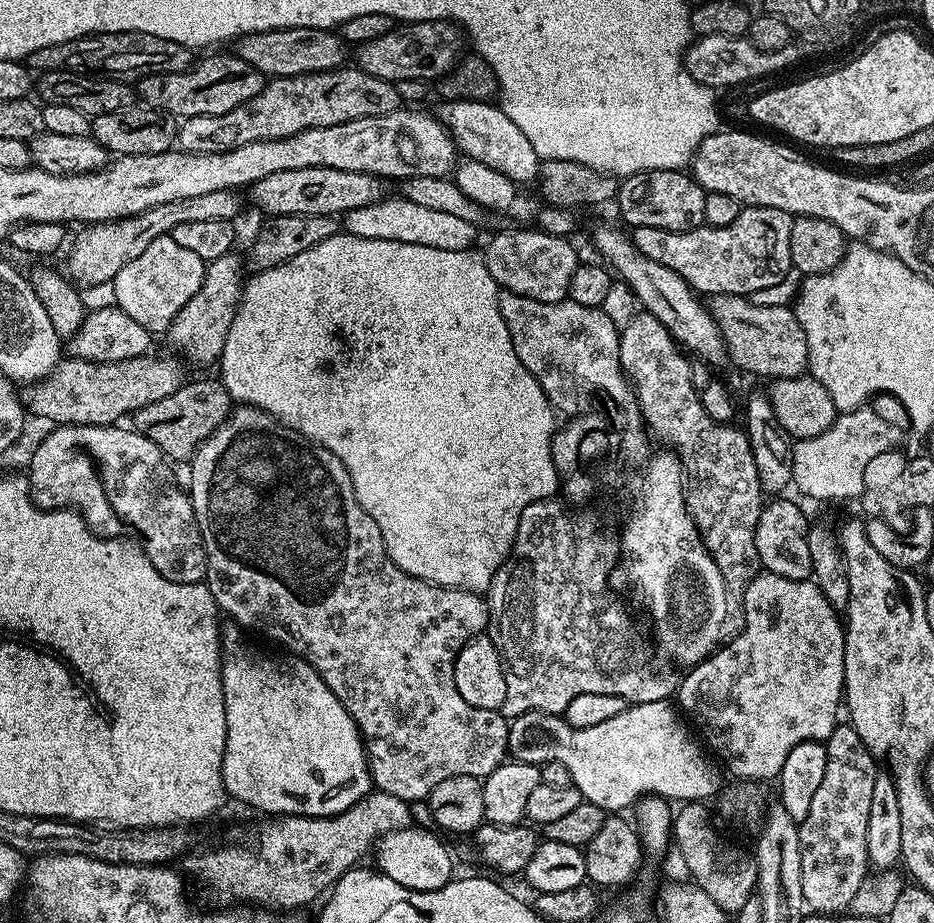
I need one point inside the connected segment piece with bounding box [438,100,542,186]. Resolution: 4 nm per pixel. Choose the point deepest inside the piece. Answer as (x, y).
(479, 128)

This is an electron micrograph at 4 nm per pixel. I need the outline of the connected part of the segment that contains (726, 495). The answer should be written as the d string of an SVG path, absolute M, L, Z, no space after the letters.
M640 310L620 332L620 365L640 407L647 431L653 437L665 440L667 447L680 457L680 466L686 477L686 499L688 512L696 529L700 531L700 539L708 547L718 570L722 570L722 578L730 590L743 590L761 571L762 565L758 558L758 546L754 542L754 534L758 526L762 507L762 489L758 478L758 468L754 466L754 456L750 450L747 431L739 427L732 428L731 423L717 424L700 401L698 384L692 381L693 361L682 351L674 337L649 312Z

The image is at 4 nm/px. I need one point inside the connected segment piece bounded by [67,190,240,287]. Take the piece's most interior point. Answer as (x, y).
(101, 250)

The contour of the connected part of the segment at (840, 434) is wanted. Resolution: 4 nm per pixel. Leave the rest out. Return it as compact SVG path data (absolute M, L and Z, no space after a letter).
M871 407L856 408L852 412L842 412L836 417L836 421L830 425L822 434L818 434L814 438L806 438L805 440L797 440L791 445L792 450L792 484L804 496L809 496L812 500L852 500L864 495L864 478L868 474L868 469L873 467L875 456L880 456L883 452L888 452L896 444L896 428L892 424L887 424L882 417L876 412L871 412Z

